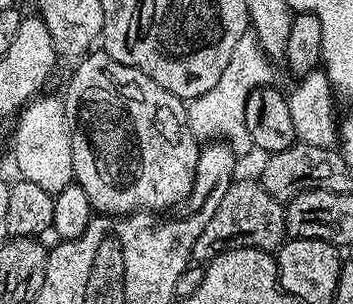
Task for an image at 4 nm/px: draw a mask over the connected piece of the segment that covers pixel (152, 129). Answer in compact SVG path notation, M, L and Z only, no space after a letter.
M91 51L75 65L64 92L66 122L72 139L74 180L88 195L91 210L98 215L129 215L185 202L198 174L200 141L189 129L183 98L164 91L144 71L112 59L104 51Z

